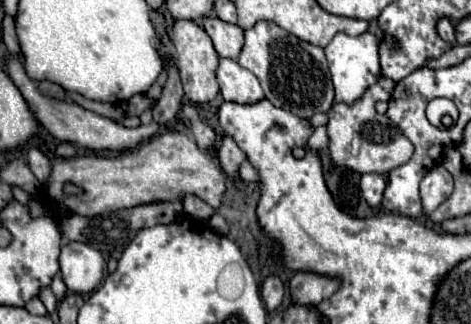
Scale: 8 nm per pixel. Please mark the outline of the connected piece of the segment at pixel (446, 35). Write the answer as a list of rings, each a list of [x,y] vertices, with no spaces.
[[[441,17],[441,19],[437,21],[437,33],[439,33],[439,37],[441,37],[443,41],[449,41],[449,43],[453,43],[453,39],[455,39],[453,23],[451,23],[447,17]]]

